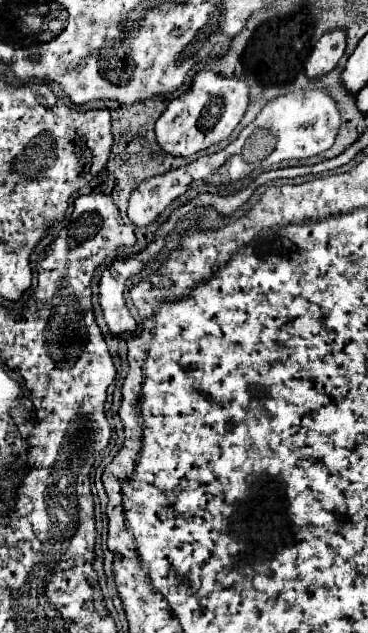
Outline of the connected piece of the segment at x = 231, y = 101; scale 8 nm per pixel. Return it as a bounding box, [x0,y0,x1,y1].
[156,71,248,157]

